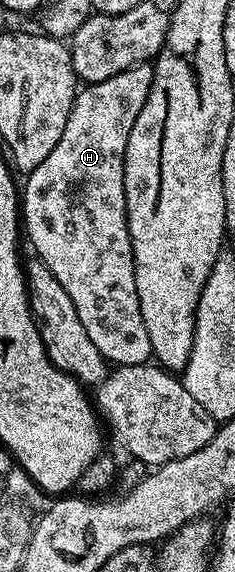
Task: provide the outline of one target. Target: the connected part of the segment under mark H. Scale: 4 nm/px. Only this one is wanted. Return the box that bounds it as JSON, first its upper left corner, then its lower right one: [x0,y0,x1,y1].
[22,63,153,365]

